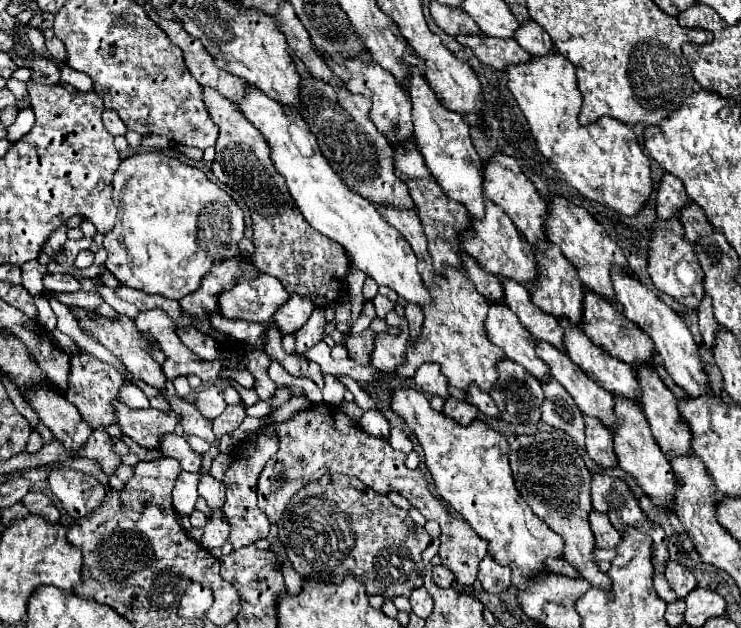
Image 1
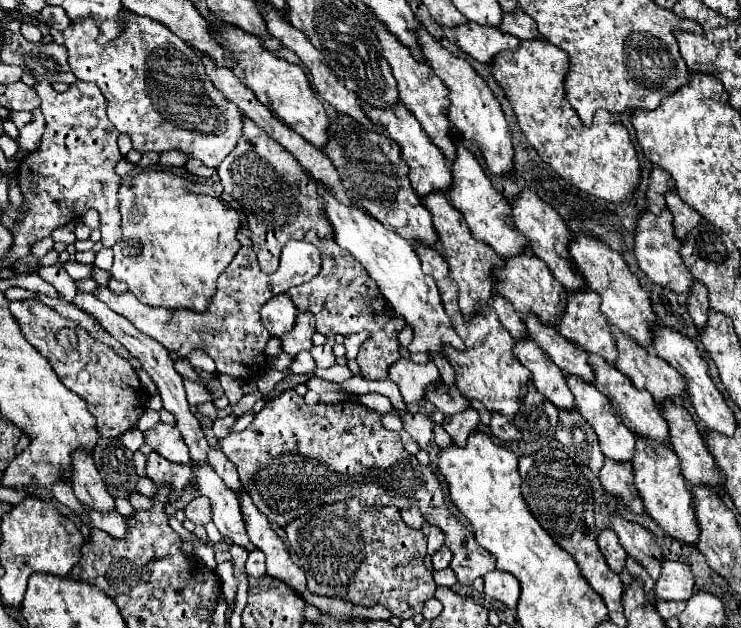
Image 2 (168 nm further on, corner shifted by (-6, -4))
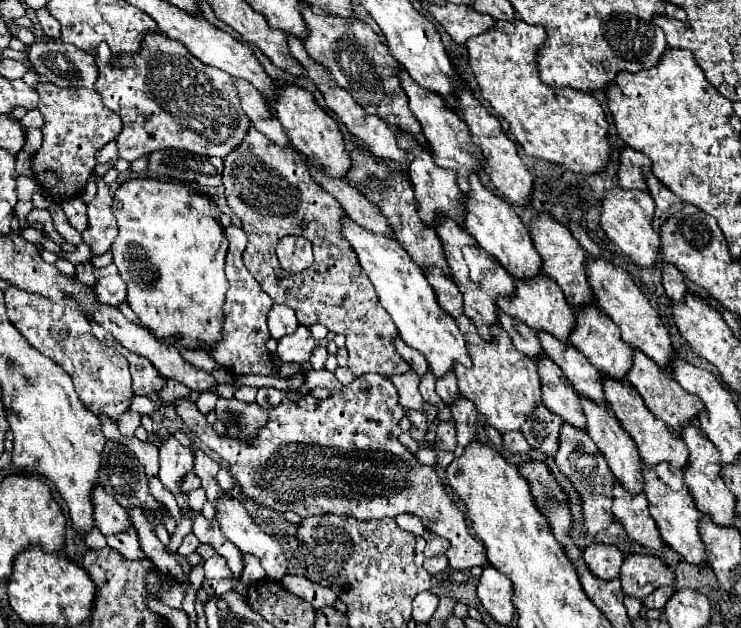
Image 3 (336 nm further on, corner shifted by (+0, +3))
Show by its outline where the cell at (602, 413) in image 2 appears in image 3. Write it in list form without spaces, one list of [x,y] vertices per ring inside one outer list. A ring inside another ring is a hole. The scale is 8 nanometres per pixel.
[[[580,395],[580,405],[584,409],[584,415],[588,419],[586,423],[586,431],[590,435],[590,439],[596,443],[596,447],[600,449],[600,453],[604,455],[604,459],[608,461],[612,473],[616,475],[616,479],[620,479],[620,483],[632,491],[632,493],[640,493],[642,491],[642,473],[640,473],[640,467],[642,467],[642,459],[638,455],[638,449],[634,445],[634,441],[630,439],[630,435],[622,429],[620,421],[616,419],[616,415],[608,409],[608,407],[602,407],[598,403],[594,403],[590,397],[586,395]]]

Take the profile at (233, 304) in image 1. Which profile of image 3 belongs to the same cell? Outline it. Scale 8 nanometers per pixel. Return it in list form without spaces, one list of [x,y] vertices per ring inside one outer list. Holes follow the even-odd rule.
[[[278,303],[272,305],[272,309],[268,313],[268,329],[274,339],[294,333],[296,327],[298,327],[298,319],[296,319],[294,309],[290,309],[286,305],[278,305]]]

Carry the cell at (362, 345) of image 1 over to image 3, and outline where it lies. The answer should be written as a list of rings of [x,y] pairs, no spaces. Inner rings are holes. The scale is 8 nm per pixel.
[[[250,127],[244,141],[224,159],[222,185],[228,207],[240,217],[242,229],[248,235],[244,263],[272,301],[292,307],[298,321],[306,327],[322,323],[328,331],[342,333],[350,353],[348,369],[356,377],[364,373],[386,377],[406,373],[410,365],[392,345],[398,331],[386,309],[380,307],[374,285],[358,265],[356,253],[340,233],[340,221],[346,213],[332,195],[312,181],[302,157],[286,147],[274,145],[258,129]],[[286,235],[300,235],[312,241],[314,265],[304,273],[286,273],[276,259],[276,243]]]

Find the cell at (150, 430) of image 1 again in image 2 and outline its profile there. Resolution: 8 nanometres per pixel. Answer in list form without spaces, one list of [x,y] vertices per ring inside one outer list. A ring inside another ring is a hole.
[[[158,422],[155,426],[144,432],[145,443],[156,450],[162,458],[176,462],[176,464],[188,464],[188,446],[184,444],[180,430],[176,426]]]

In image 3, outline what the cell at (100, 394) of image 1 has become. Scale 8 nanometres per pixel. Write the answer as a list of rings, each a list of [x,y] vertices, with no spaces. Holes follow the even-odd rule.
[[[14,287],[6,289],[4,295],[8,319],[12,321],[12,325],[26,337],[26,341],[36,351],[50,357],[72,377],[82,403],[98,417],[102,415],[110,421],[118,421],[118,417],[130,409],[130,401],[134,397],[126,357],[120,355],[116,349],[94,341],[86,317],[78,311],[74,313],[64,303],[54,303],[38,293]]]

